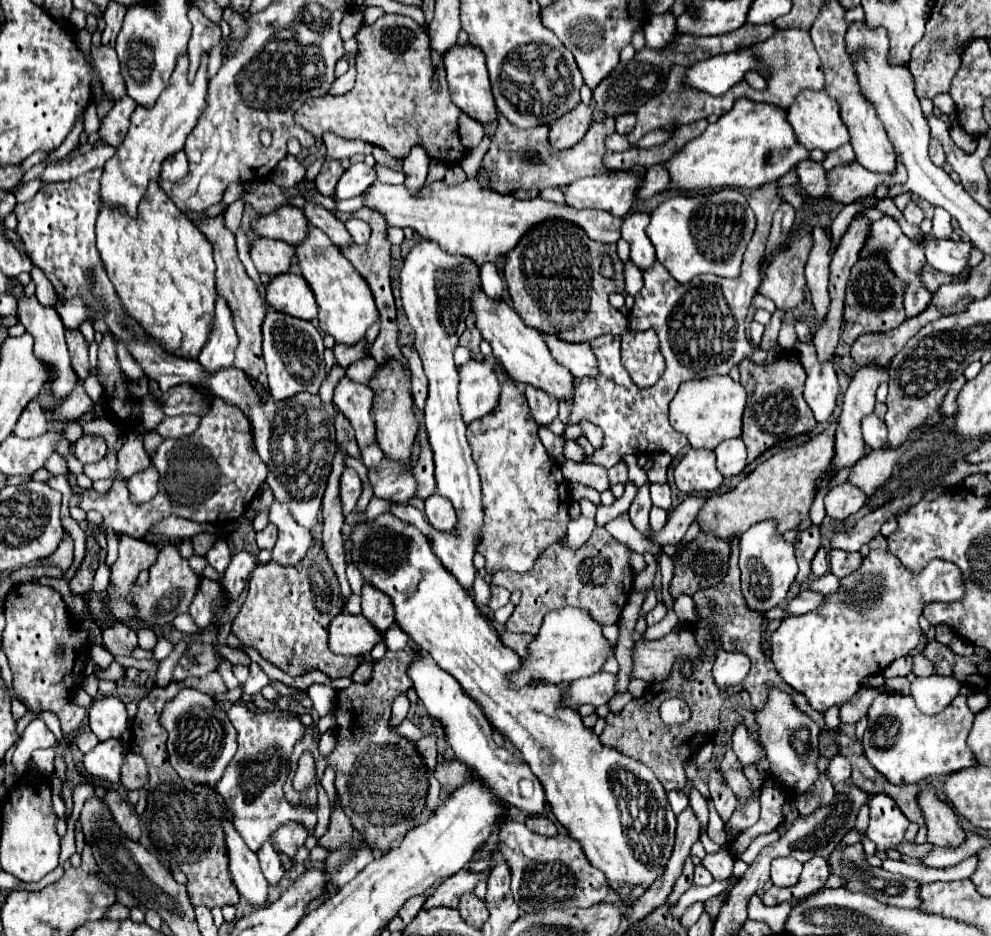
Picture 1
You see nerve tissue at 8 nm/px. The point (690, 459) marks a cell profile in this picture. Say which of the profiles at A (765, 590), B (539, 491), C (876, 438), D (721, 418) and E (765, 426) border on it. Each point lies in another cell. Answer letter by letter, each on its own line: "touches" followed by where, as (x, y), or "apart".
A: apart
B: apart
C: apart
D: touches (700, 447)
E: apart

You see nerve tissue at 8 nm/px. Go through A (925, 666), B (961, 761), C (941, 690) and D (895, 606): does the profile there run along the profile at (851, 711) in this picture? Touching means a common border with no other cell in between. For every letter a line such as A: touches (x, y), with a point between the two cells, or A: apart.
A: apart
B: touches (871, 702)
C: apart
D: touches (851, 698)

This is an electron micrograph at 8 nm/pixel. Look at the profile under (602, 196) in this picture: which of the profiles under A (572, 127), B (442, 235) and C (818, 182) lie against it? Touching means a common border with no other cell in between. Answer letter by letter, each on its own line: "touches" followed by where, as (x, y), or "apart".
A: apart
B: touches (594, 208)
C: apart

